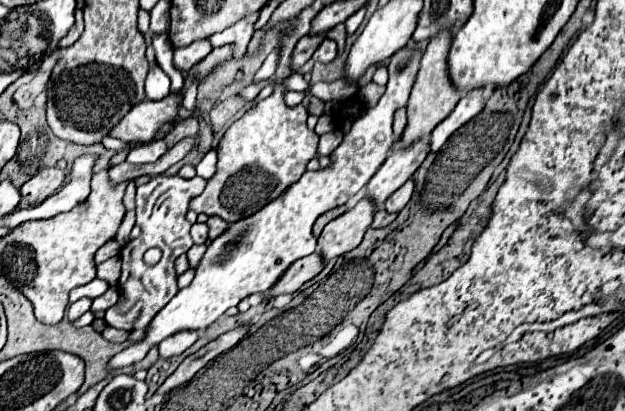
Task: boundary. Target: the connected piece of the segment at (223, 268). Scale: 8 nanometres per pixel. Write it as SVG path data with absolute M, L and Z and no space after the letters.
M408 44L404 46L402 50L398 50L392 58L390 58L390 64L388 64L388 84L386 84L386 94L380 98L380 102L372 108L368 108L366 116L360 116L356 118L356 122L352 124L352 130L344 136L342 144L330 154L330 164L326 168L320 168L320 170L306 170L302 174L302 178L298 182L294 182L292 186L288 186L288 190L278 198L278 200L272 200L272 204L264 206L262 210L258 210L256 214L252 214L250 218L244 218L240 222L234 222L234 224L228 224L228 230L224 230L218 238L214 238L198 268L196 268L196 276L192 280L190 286L182 288L154 318L152 322L148 324L148 330L144 334L142 340L138 342L132 342L128 348L124 348L122 352L118 352L116 356L112 356L112 360L108 360L108 372L114 372L118 368L124 368L124 366L132 366L136 362L140 362L142 358L146 358L148 350L152 346L158 346L164 338L180 332L180 330L198 330L198 332L204 332L212 322L216 322L230 306L238 306L238 302L250 294L262 294L266 290L272 288L272 284L282 276L282 272L298 258L302 256L308 256L316 250L316 238L312 234L312 224L314 220L330 210L330 208L336 208L340 204L346 204L348 198L352 198L356 192L360 192L368 180L374 176L374 172L382 166L382 162L388 158L388 152L392 148L392 142L394 142L394 134L392 134L392 114L396 108L400 106L406 106L406 100L408 100L408 94L410 94L410 88L414 84L414 78L416 78L416 72L418 72L418 66L420 66L420 56L422 52L416 50L414 44Z

